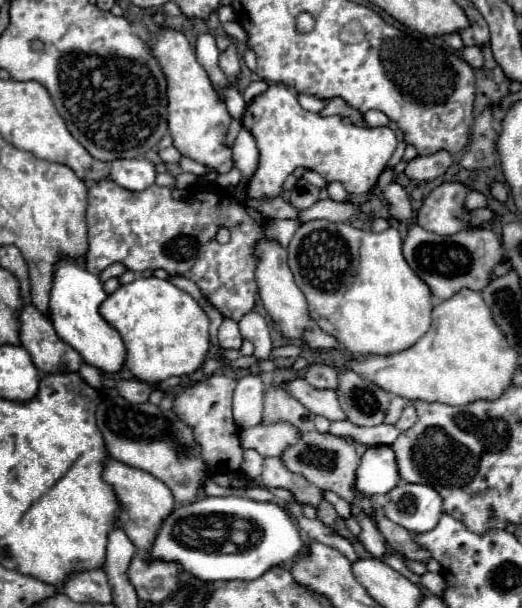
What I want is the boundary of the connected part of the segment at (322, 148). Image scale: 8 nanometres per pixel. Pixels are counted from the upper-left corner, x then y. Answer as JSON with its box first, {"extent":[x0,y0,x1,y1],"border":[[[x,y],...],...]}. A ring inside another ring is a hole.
{"extent":[242,83,398,199],"border":[[[282,83],[270,85],[268,91],[248,103],[242,125],[254,135],[260,151],[258,169],[248,183],[248,197],[254,199],[278,197],[284,179],[296,167],[320,173],[326,183],[340,181],[350,195],[368,193],[398,145],[396,133],[390,127],[358,127],[340,115],[322,117],[320,113],[304,111],[298,105],[296,91]]]}

